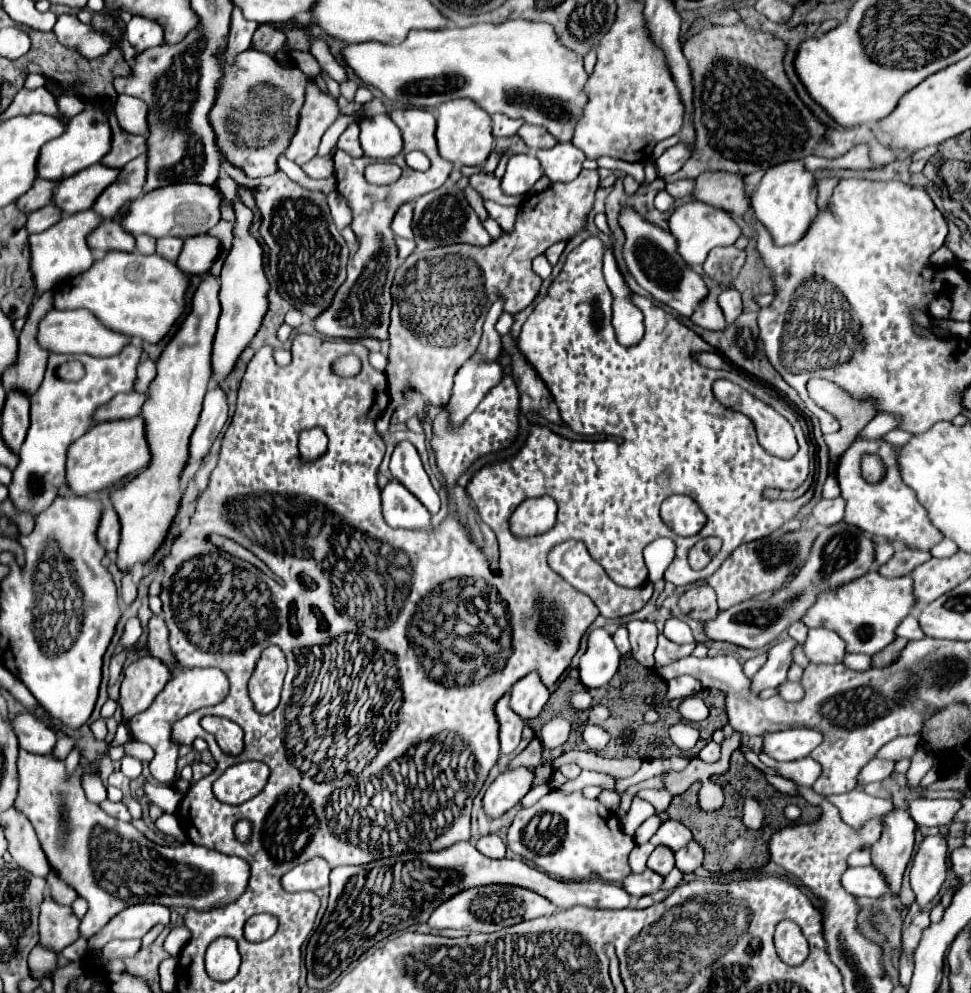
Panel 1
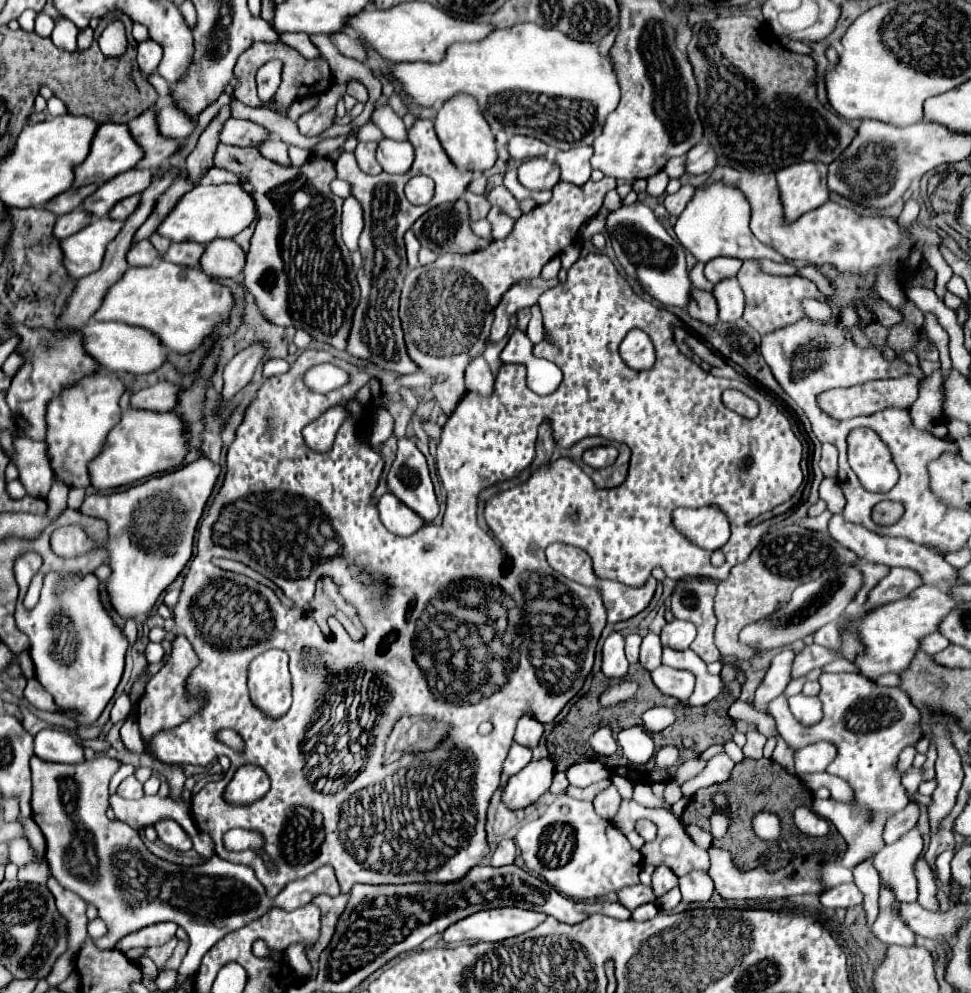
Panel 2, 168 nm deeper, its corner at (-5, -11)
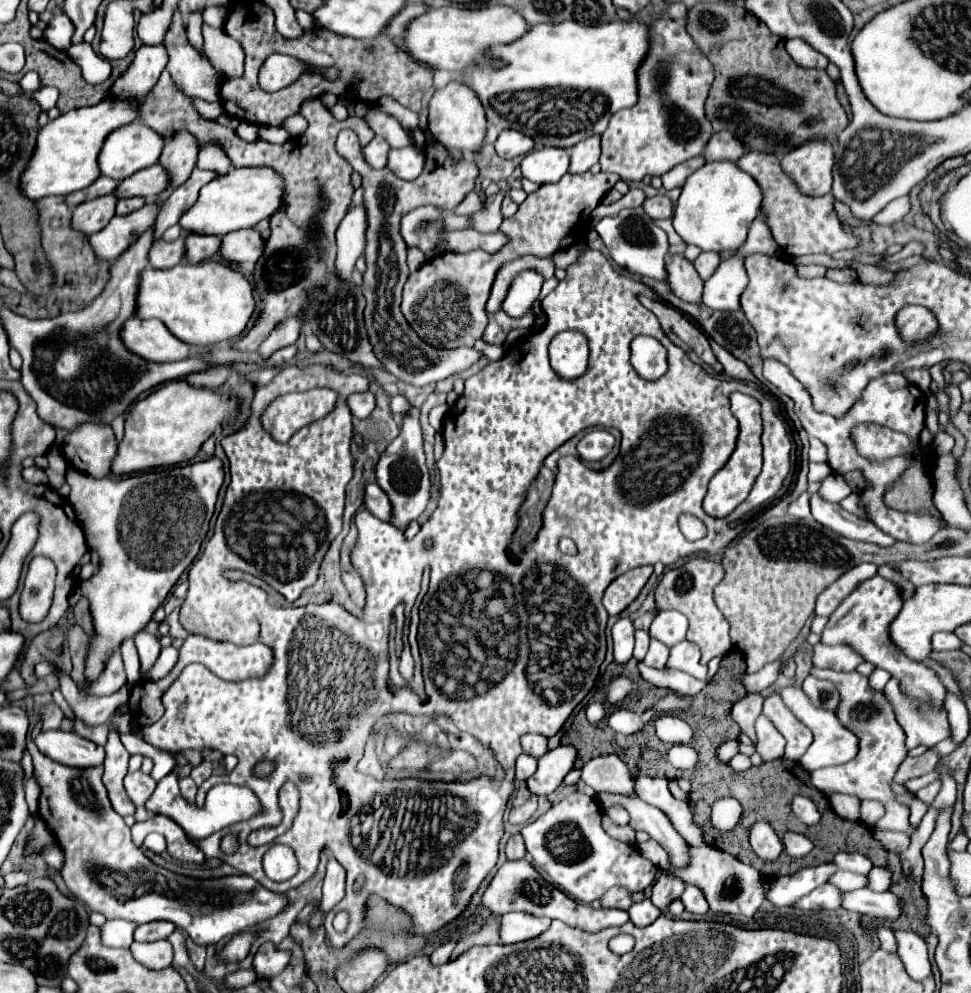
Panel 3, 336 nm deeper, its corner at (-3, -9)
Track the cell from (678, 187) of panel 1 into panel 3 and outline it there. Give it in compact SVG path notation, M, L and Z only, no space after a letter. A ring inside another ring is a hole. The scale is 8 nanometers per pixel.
M655 195L645 199L643 209L651 215L651 219L671 219L673 217L673 201L665 195Z

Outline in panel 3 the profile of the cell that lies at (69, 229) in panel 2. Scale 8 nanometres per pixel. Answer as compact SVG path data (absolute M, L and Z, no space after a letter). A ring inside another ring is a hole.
M103 195L103 197L77 205L73 209L71 227L83 235L101 231L115 215L115 203L117 203L115 195Z

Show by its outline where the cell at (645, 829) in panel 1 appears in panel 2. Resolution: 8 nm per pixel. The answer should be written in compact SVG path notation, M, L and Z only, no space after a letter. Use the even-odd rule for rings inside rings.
M647 819L637 821L635 831L637 831L645 841L653 841L653 839L655 839L655 835L657 835L657 827L655 827L651 821L647 821Z

